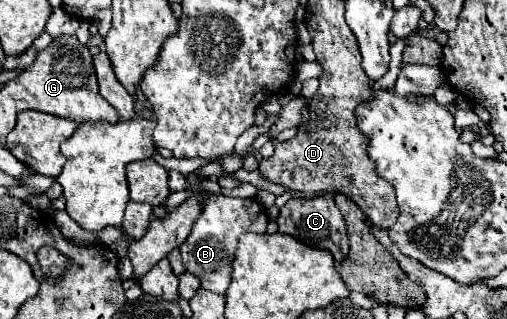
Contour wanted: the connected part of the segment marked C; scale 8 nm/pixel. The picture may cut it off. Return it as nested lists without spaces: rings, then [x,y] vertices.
[[[322,194],[316,198],[292,198],[280,208],[280,216],[276,222],[280,226],[280,232],[292,234],[300,242],[306,242],[308,246],[328,250],[336,262],[348,258],[350,248],[348,248],[346,222],[334,204],[334,194]]]

